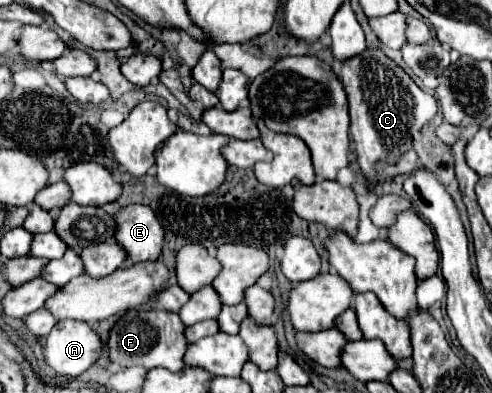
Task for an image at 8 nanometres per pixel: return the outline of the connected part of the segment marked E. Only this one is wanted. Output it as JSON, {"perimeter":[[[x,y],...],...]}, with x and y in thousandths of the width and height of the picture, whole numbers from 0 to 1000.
{"perimeter":[[[260,522],[236,542],[236,613],[256,634],[268,669],[313,664],[329,644],[333,583],[317,542],[297,522]]]}

